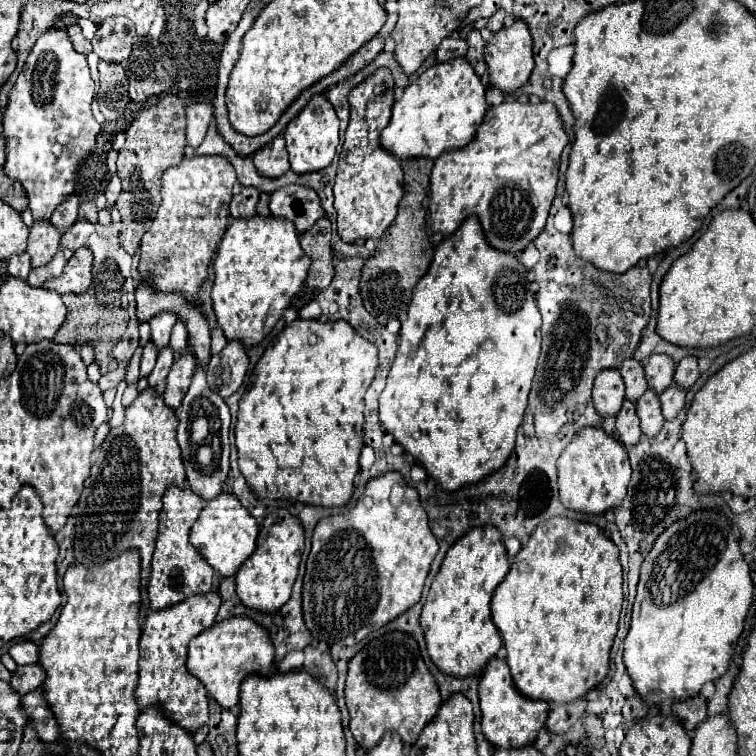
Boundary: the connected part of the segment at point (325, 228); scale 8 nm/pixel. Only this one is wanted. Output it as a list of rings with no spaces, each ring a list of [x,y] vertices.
[[[321,217],[309,231],[301,235],[301,245],[305,255],[311,259],[309,275],[305,285],[317,291],[329,287],[335,269],[333,269],[333,253],[331,253],[331,223],[327,217]]]

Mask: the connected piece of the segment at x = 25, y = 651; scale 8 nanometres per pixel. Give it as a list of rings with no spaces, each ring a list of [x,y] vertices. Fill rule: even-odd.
[[[23,641],[23,643],[13,645],[9,649],[9,655],[17,661],[17,665],[29,665],[29,663],[35,663],[39,659],[39,649],[31,641]]]

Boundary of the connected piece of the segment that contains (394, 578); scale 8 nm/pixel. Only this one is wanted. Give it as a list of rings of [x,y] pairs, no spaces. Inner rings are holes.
[[[395,471],[371,479],[351,511],[321,519],[311,541],[313,547],[303,579],[303,619],[313,639],[327,645],[339,643],[343,647],[363,641],[367,635],[393,621],[421,599],[425,577],[439,549],[435,535],[431,535],[417,491]],[[395,485],[403,487],[403,495],[391,495]]]

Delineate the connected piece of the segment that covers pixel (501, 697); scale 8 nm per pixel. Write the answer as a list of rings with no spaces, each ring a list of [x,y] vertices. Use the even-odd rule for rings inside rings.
[[[491,659],[479,679],[479,703],[481,703],[481,733],[493,747],[521,749],[535,741],[537,733],[547,721],[549,705],[543,701],[531,701],[515,691],[509,667],[503,659]]]

